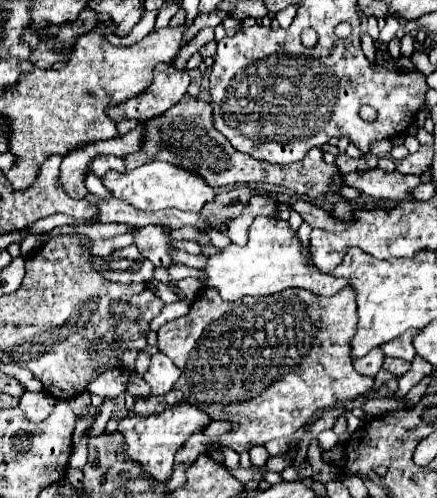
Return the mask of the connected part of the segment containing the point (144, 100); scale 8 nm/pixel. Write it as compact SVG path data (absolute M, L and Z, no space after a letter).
M159 64L153 76L153 84L135 98L129 98L117 106L109 108L109 114L115 122L121 120L137 120L147 122L155 116L161 116L171 106L179 104L185 96L191 78L185 70L173 68L173 64Z

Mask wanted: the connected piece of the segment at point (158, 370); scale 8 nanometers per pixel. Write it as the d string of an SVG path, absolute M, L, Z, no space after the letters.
M157 352L151 356L151 366L143 378L151 386L153 396L165 396L167 392L171 392L179 374L181 370L173 366L171 358L167 358L163 352Z

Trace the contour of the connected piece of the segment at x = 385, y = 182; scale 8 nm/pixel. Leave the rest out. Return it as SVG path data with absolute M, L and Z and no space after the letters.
M373 168L367 172L349 172L339 178L339 184L351 186L359 190L361 194L373 196L373 198L383 198L383 200L393 200L393 202L403 202L403 200L413 200L409 196L409 190L419 186L421 180L417 176L405 176L399 172L385 172L381 168Z

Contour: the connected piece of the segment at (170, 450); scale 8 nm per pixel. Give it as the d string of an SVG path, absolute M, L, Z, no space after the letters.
M183 402L179 406L169 406L161 414L153 416L127 416L119 422L119 432L123 434L123 452L141 466L143 474L147 474L155 482L165 482L171 478L173 472L173 456L183 442L203 426L207 426L211 418L197 410L195 406Z

